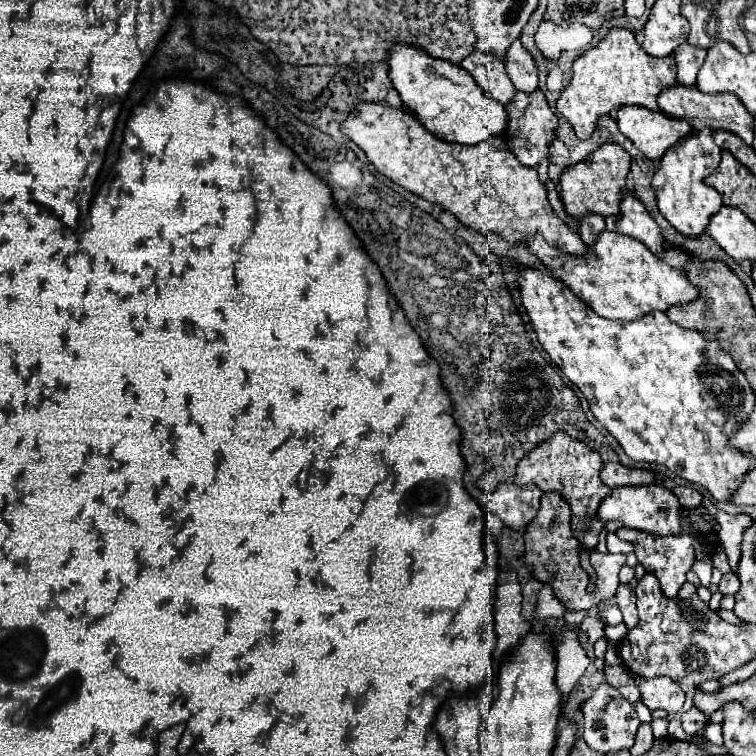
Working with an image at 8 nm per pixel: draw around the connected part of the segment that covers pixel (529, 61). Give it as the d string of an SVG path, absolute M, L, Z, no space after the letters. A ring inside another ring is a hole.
M520 39L512 43L506 55L506 71L514 87L522 93L534 93L538 89L538 71L532 55L522 47Z

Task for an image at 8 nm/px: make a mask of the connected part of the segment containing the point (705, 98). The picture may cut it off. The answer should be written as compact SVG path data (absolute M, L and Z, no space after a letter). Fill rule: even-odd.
M674 85L672 89L664 89L658 97L660 111L676 117L676 119L710 119L710 121L690 121L694 129L710 127L710 129L724 129L734 135L738 135L742 141L752 145L754 139L754 117L740 105L740 99L732 97L730 93L718 93L718 95L704 95L696 87L684 87L684 85Z

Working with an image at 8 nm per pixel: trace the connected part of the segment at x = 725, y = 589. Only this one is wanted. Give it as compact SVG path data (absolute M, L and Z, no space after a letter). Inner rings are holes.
M730 571L730 573L724 573L722 575L722 581L720 581L720 585L718 585L718 591L722 593L722 595L734 595L734 593L738 593L738 589L740 589L740 581L738 581L738 577Z

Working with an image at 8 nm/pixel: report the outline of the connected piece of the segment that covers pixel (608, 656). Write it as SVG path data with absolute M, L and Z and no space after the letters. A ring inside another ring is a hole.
M609 642L607 651L605 653L605 663L607 665L624 665L623 660L621 659L618 652L618 643L617 642Z

